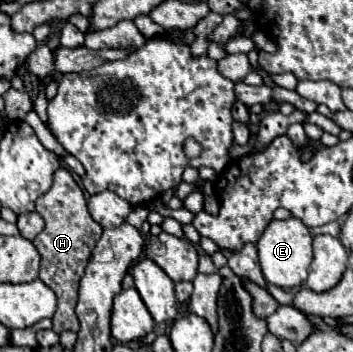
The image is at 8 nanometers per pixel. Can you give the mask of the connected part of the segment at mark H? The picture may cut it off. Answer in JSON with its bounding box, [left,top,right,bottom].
[34,168,102,334]

